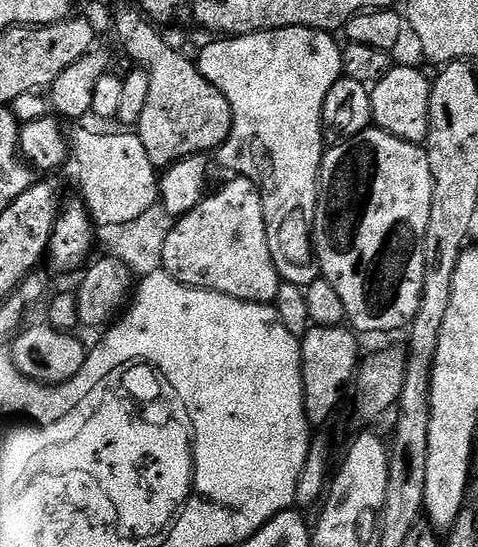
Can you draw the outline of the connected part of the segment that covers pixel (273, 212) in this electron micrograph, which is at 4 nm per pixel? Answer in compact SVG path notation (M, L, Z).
M281 28L256 34L223 36L200 52L197 65L200 72L229 100L233 124L231 134L217 151L219 162L236 175L251 178L263 197L265 228L269 236L269 252L280 279L294 286L309 287L319 277L315 256L315 213L319 199L319 169L323 163L323 109L329 88L343 74L343 52L325 30Z

